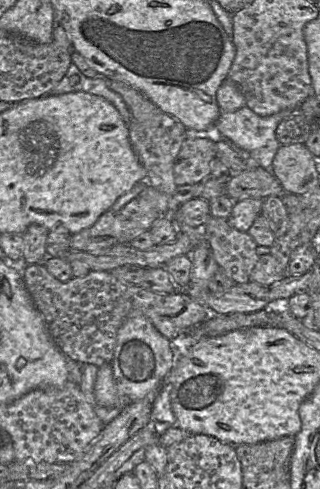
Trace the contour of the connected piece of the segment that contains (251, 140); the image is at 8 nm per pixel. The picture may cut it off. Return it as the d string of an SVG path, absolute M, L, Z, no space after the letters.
M244 106L234 112L222 111L213 126L223 137L246 150L260 167L272 171L273 159L281 146L276 128L292 110L263 117Z

